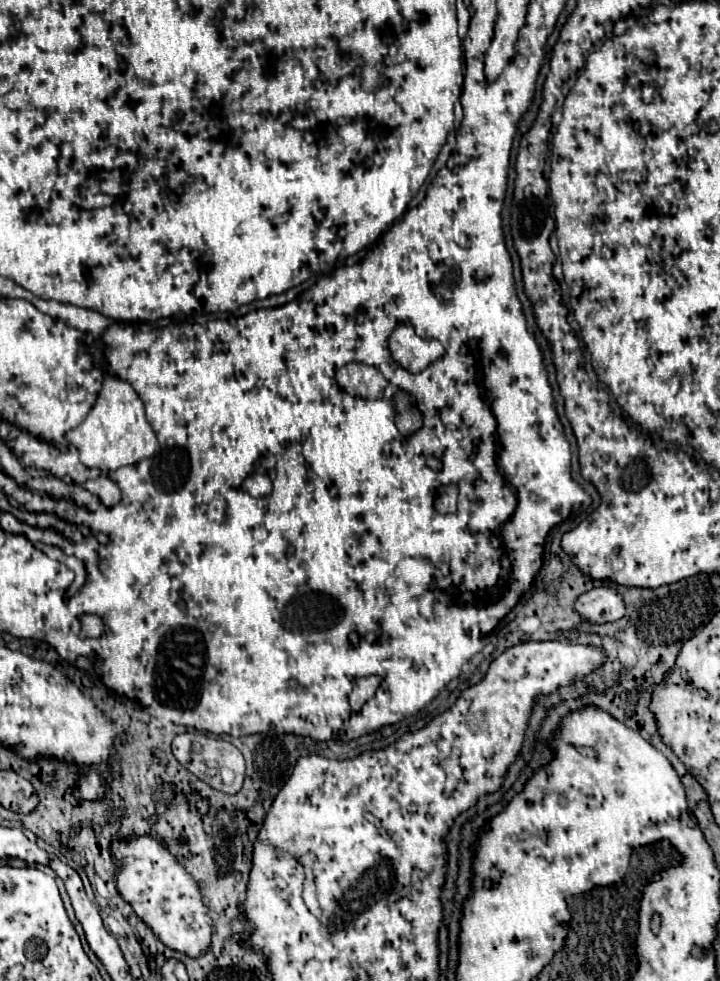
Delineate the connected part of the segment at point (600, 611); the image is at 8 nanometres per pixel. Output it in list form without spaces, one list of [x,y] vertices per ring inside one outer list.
[[[606,585],[590,589],[582,594],[576,600],[574,609],[592,623],[618,621],[626,615],[626,603],[622,595],[616,589]]]

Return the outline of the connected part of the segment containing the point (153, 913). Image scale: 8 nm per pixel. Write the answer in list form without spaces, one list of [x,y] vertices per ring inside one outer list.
[[[140,835],[130,839],[112,839],[110,853],[118,863],[116,889],[118,895],[130,903],[142,923],[172,951],[184,953],[192,959],[206,955],[212,949],[212,935],[216,927],[210,911],[202,901],[202,893],[194,877],[164,845],[160,837]]]

